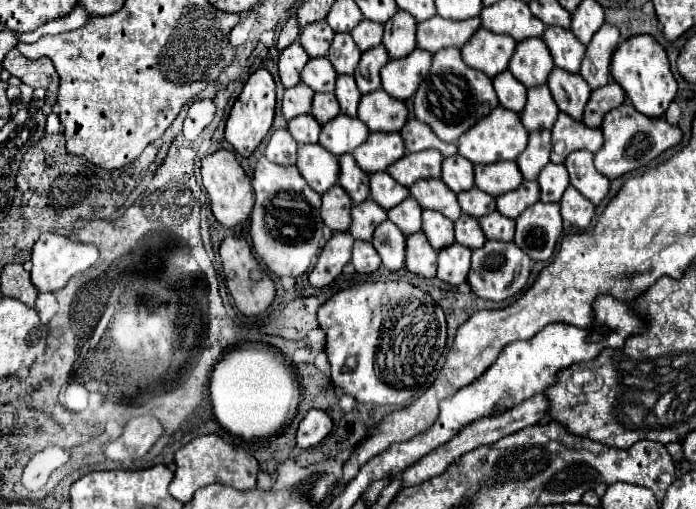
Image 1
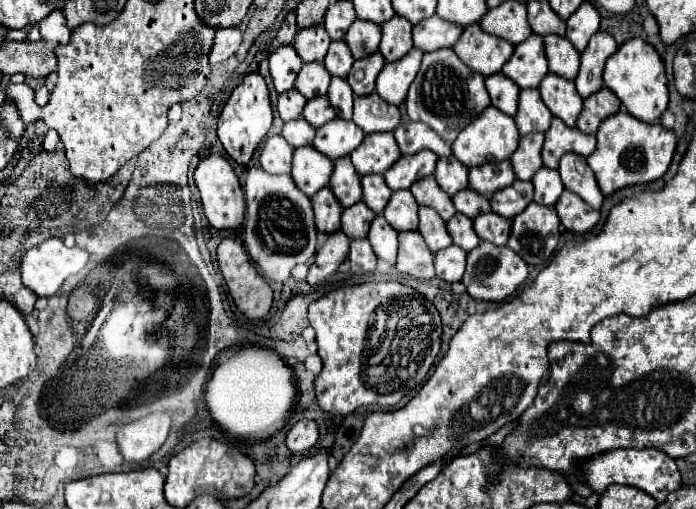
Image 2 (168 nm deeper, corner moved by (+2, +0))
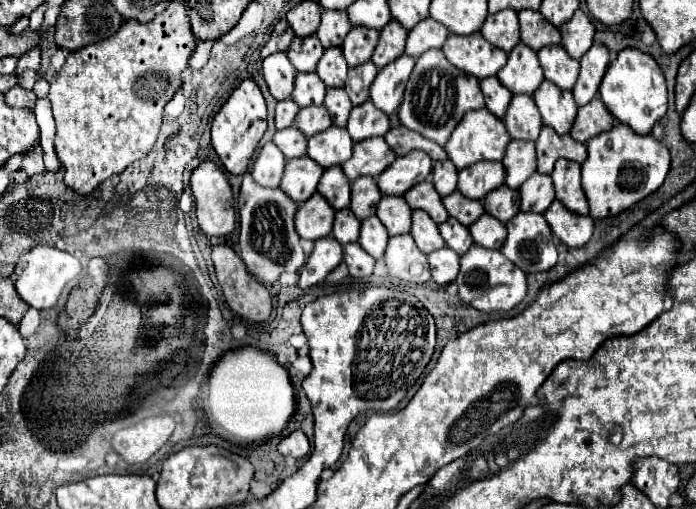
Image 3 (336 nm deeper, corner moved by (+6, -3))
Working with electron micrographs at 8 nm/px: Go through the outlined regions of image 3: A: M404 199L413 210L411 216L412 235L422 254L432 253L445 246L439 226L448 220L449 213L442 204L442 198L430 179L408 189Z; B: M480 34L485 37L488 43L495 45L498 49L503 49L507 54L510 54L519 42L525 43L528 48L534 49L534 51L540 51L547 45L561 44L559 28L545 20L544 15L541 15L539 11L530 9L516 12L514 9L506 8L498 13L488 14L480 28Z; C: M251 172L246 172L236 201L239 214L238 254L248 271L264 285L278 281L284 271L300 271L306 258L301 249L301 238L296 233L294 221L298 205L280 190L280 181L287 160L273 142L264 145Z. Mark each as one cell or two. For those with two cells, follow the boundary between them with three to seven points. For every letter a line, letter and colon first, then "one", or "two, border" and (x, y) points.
A: two, border (413, 210), (420, 209), (424, 211), (439, 225)
B: two, border (518, 12), (519, 39), (521, 41)
C: two, border (251, 172), (251, 176), (258, 184), (278, 188)

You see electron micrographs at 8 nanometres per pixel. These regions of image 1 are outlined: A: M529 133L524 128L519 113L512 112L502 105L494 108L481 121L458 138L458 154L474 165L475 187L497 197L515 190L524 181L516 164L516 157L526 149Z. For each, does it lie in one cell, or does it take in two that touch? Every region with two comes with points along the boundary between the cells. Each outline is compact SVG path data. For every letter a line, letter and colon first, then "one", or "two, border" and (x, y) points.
A: two, border (515, 161), (501, 160), (474, 165)

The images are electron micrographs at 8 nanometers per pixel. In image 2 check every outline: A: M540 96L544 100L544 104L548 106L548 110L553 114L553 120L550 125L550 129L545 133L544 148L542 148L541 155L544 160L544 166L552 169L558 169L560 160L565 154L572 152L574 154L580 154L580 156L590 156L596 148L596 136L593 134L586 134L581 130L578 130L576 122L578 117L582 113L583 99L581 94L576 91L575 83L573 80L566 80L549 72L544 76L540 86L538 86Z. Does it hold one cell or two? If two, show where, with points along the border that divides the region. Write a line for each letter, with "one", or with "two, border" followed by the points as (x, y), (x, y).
A: two, border (553, 117), (559, 117), (568, 125), (575, 126)

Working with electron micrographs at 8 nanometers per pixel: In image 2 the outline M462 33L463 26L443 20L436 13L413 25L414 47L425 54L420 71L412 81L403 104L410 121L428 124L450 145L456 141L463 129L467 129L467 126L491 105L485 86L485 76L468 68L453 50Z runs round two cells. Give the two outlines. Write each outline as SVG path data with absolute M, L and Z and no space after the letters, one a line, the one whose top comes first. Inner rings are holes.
M436 13L413 25L412 30L414 47L424 53L441 48L453 48L462 33L464 33L463 26L443 20Z
M441 48L424 54L420 71L409 87L403 107L410 121L428 124L442 140L452 145L463 129L467 129L489 105L491 99L485 86L485 76L468 68L453 48Z

